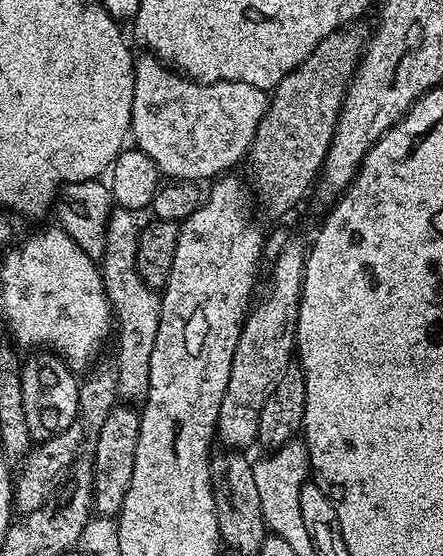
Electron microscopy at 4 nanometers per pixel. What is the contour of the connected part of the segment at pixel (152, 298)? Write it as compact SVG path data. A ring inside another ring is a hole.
M117 206L111 207L110 217L108 218L108 230L106 231L106 251L102 253L102 259L100 261L100 267L102 267L100 279L104 286L104 290L106 291L106 296L110 300L113 315L116 317L116 340L118 336L118 364L116 363L116 371L118 373L118 396L126 402L134 402L130 400L138 400L137 402L145 401L146 391L148 390L148 370L152 366L152 345L156 342L156 330L160 326L160 306L162 305L161 295L159 295L155 289L150 288L146 283L144 283L138 274L138 267L136 266L136 250L138 249L140 223L138 224L138 220L134 216L137 215L135 215L131 209L119 208Z

